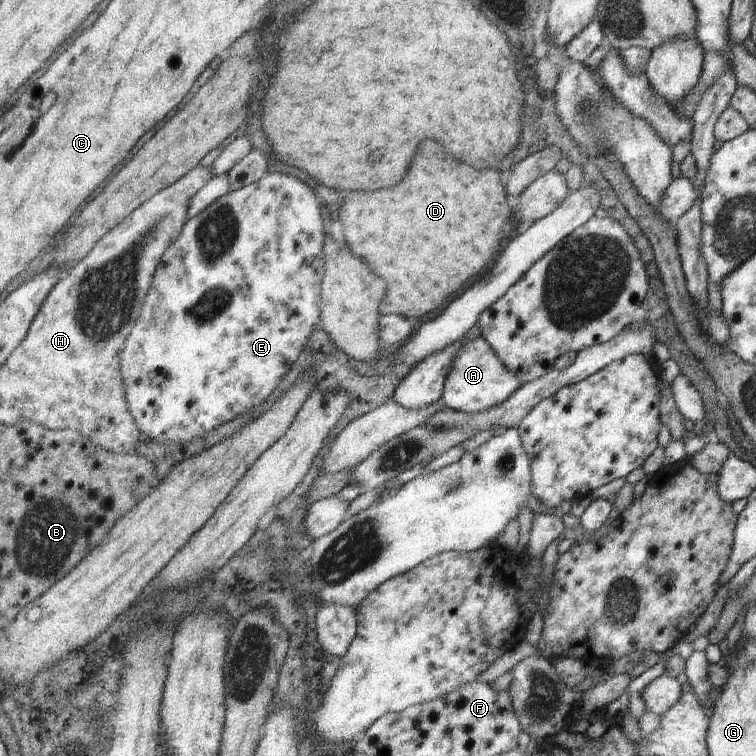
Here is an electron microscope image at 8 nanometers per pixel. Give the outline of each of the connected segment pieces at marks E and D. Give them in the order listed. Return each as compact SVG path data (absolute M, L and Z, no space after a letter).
M273 172L246 188L231 190L226 196L205 208L204 212L188 220L181 237L167 250L162 263L157 268L141 316L133 328L122 356L122 374L129 409L144 439L170 444L190 444L223 424L235 420L237 416L251 412L281 386L281 380L289 374L293 364L299 360L315 328L322 325L322 284L326 274L325 238L327 236L323 208L317 192L311 186L307 186L301 178Z
M435 140L421 142L407 178L403 178L397 186L379 192L349 194L339 210L339 221L344 227L345 243L351 252L355 256L361 254L365 264L369 262L373 266L373 274L383 276L389 282L387 296L381 302L381 315L399 314L417 318L441 310L441 306L445 306L453 294L461 292L467 282L487 272L495 252L499 252L499 242L507 238L501 236L503 226L514 222L514 210L509 206L507 195L501 170L496 167L495 170L475 170L473 166L453 158Z

